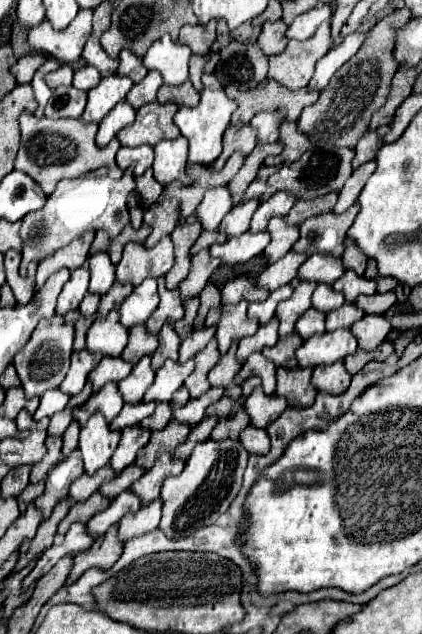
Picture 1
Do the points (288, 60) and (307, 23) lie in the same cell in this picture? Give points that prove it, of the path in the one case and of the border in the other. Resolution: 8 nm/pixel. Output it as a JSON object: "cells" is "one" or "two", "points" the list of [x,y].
{"cells":"two","points":[[289,41],[309,40],[312,36],[314,36],[314,34],[317,32],[317,29],[323,23],[326,23],[329,19],[331,19]]}

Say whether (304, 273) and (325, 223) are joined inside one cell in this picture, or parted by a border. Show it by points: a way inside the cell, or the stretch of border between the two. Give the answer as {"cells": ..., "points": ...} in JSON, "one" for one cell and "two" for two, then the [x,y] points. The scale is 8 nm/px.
{"cells":"two","points":[[307,257],[313,256],[315,253],[318,253],[333,256],[334,258],[340,258]]}

